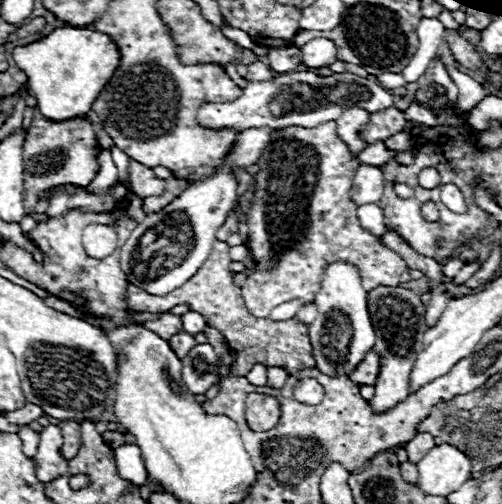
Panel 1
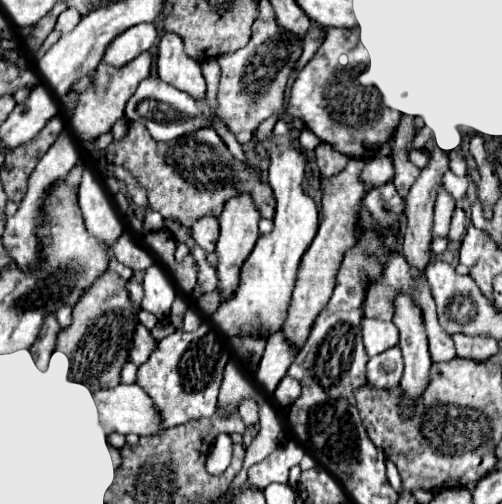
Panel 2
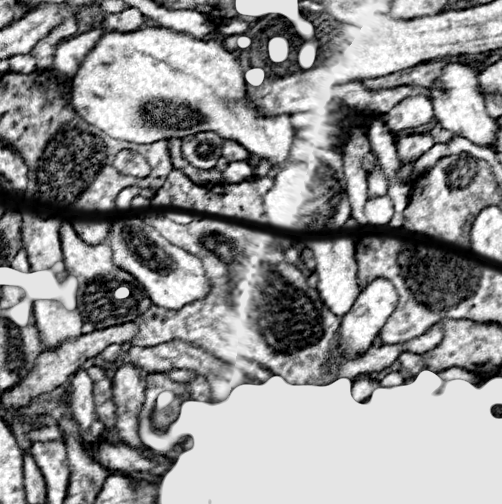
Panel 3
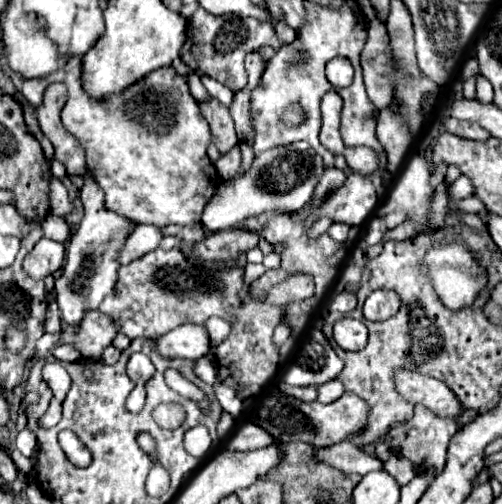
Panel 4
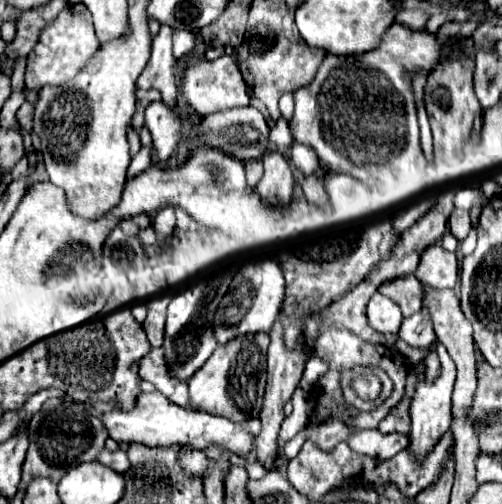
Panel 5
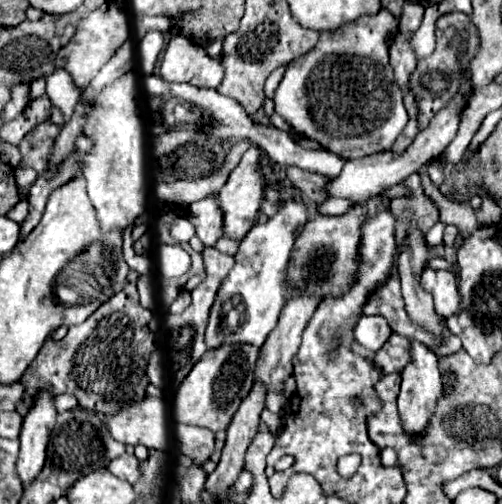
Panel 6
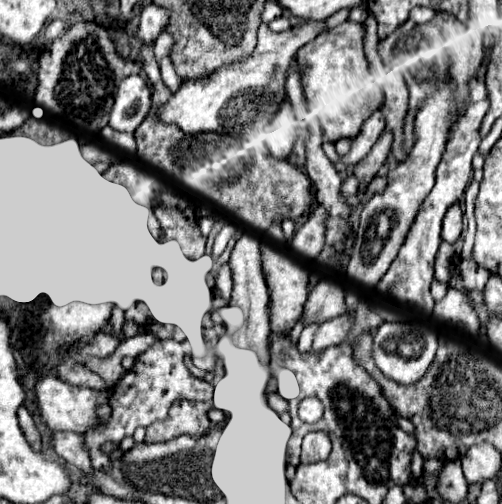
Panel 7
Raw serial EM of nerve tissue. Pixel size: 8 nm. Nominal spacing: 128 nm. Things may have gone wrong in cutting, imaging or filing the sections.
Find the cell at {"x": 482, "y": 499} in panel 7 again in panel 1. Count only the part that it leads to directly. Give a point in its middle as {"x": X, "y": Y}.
{"x": 500, "y": 38}

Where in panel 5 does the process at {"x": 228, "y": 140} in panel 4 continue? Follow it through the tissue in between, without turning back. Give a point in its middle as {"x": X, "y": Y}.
{"x": 278, "y": 187}

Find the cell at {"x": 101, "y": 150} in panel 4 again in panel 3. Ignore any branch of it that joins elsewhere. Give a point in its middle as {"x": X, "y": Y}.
{"x": 438, "y": 259}

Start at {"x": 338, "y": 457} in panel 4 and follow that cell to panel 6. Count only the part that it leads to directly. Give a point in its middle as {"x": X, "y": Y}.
{"x": 126, "y": 467}

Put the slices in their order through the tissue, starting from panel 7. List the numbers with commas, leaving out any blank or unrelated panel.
7, 2, 6, 5, 3, 1, 4

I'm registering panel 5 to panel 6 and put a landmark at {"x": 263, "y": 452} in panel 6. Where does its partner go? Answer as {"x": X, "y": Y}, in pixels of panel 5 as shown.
{"x": 282, "y": 437}

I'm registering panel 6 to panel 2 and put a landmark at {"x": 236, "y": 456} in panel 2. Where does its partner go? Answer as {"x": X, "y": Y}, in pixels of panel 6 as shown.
{"x": 197, "y": 469}

